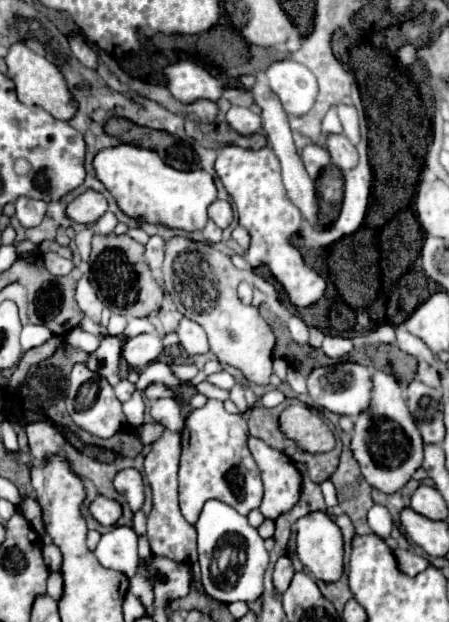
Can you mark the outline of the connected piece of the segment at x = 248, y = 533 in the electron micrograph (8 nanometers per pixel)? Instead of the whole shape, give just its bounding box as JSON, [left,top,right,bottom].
[196,500,268,604]

